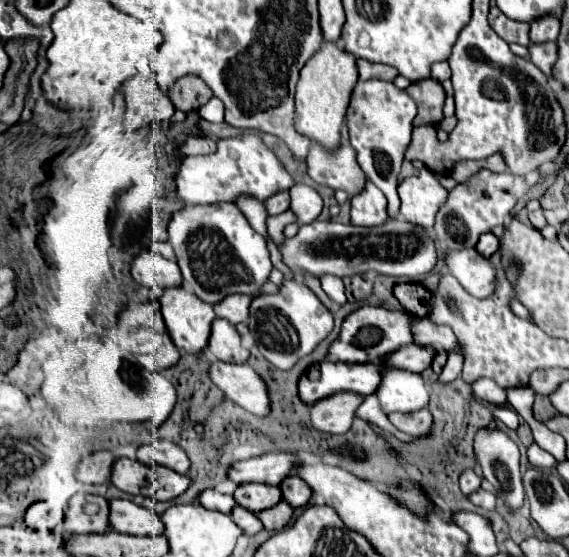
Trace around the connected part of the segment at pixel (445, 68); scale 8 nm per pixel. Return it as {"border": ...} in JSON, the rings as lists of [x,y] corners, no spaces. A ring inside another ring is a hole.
{"border":[[[436,62],[436,64],[432,64],[430,78],[436,78],[438,82],[448,80],[450,78],[450,66],[448,66],[448,62]]]}

